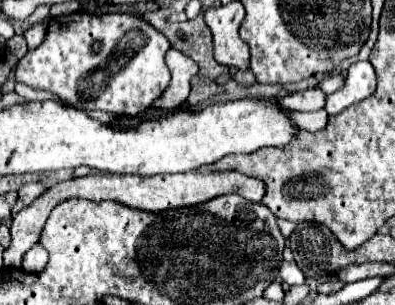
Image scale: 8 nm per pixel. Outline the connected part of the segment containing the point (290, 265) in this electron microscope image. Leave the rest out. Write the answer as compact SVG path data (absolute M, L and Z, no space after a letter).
M283 261L281 263L281 279L289 285L305 283L305 275L301 273L301 269L297 269L297 265L293 261Z

